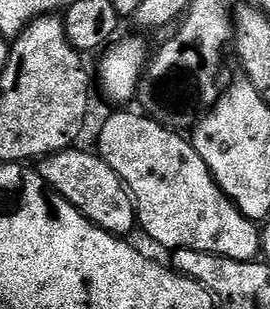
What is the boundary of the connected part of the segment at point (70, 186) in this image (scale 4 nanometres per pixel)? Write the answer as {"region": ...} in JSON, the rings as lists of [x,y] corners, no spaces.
{"region":[[[72,148],[51,154],[38,163],[37,172],[45,179],[48,186],[60,194],[65,201],[73,204],[77,212],[81,212],[95,226],[116,236],[127,236],[137,226],[135,204],[131,201],[131,193],[123,185],[122,180],[105,164],[98,153]]]}

